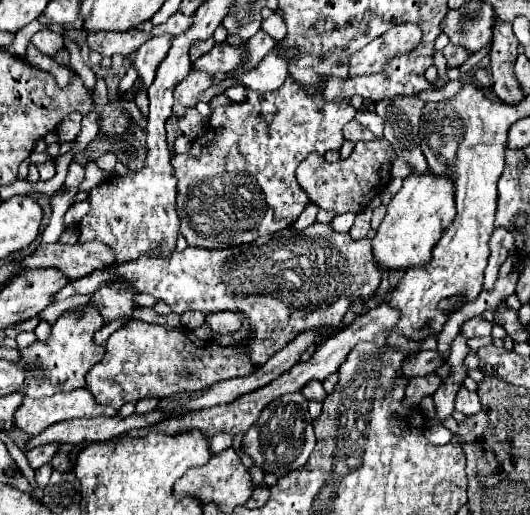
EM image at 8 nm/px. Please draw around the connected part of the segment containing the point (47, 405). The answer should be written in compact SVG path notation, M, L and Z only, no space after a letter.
M78 388L72 392L60 392L58 396L50 396L46 400L24 398L22 408L16 412L16 426L32 436L40 434L48 426L72 420L72 418L94 418L106 416L106 408L96 404L94 396L88 388Z

